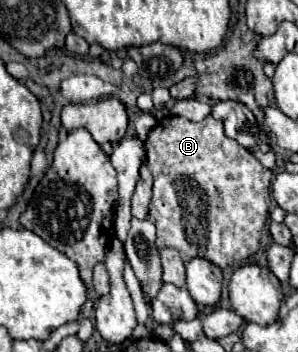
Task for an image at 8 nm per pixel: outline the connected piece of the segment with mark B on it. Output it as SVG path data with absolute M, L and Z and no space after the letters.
M168 115L148 133L144 143L148 169L154 177L154 189L148 209L148 221L156 225L156 247L178 249L184 263L194 257L208 259L220 269L238 267L252 257L260 247L260 235L268 225L270 211L270 183L272 171L264 169L252 151L240 147L234 139L224 135L224 125L208 115L194 123L186 117Z

